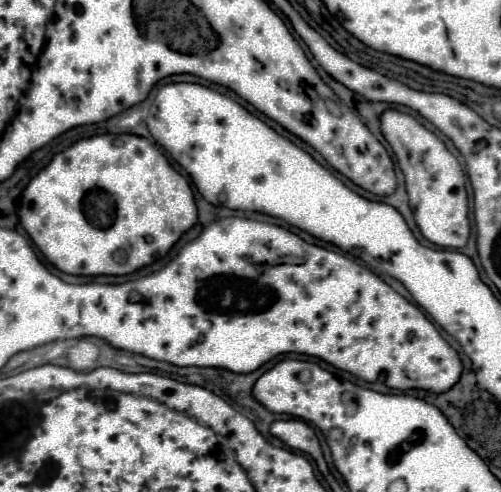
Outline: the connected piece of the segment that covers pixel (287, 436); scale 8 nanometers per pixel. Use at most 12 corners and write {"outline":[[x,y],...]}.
{"outline":[[275,420],[271,434],[325,468],[319,440],[303,420]]}

